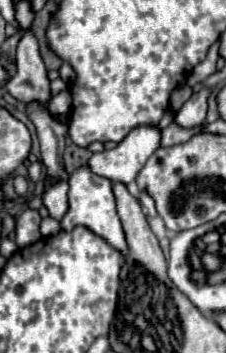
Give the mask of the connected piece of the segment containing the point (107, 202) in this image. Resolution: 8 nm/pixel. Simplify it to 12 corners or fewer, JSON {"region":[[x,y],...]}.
{"region":[[75,170],[61,228],[85,226],[121,256],[129,246],[111,180]]}

